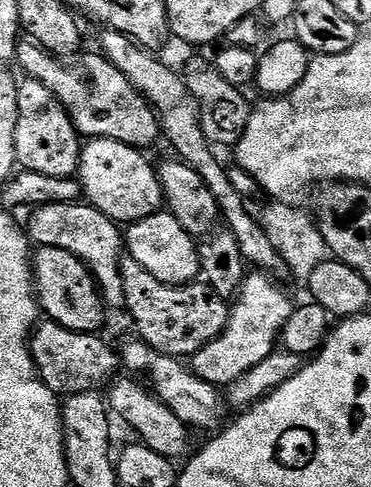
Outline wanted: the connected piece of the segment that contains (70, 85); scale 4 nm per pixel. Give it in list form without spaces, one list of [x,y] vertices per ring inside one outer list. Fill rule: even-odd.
[[[23,41],[17,52],[17,63],[23,66],[22,74],[26,78],[41,81],[41,85],[45,85],[45,89],[61,101],[64,109],[71,114],[80,136],[88,140],[112,139],[140,149],[148,149],[160,141],[159,114],[132,85],[129,77],[125,77],[125,73],[121,73],[121,69],[102,54],[85,55],[74,61],[64,61],[60,56],[51,55],[40,43]]]

